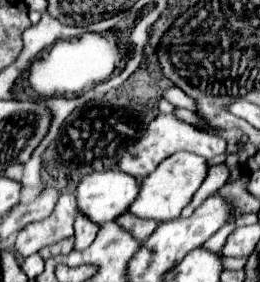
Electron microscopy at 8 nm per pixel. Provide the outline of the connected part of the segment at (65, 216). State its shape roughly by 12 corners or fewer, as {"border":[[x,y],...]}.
{"border":[[62,194],[54,212],[20,230],[22,256],[74,236],[76,196]]}

